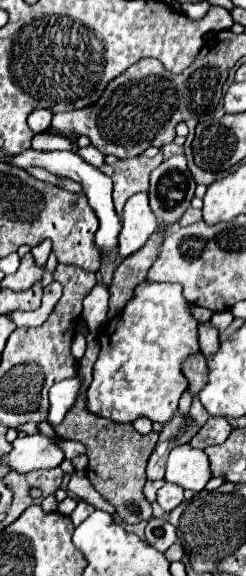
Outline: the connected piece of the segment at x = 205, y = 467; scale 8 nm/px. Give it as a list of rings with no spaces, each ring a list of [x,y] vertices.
[[[190,444],[178,446],[168,456],[166,480],[182,486],[184,490],[200,492],[212,478],[210,462],[204,450],[196,450]]]

